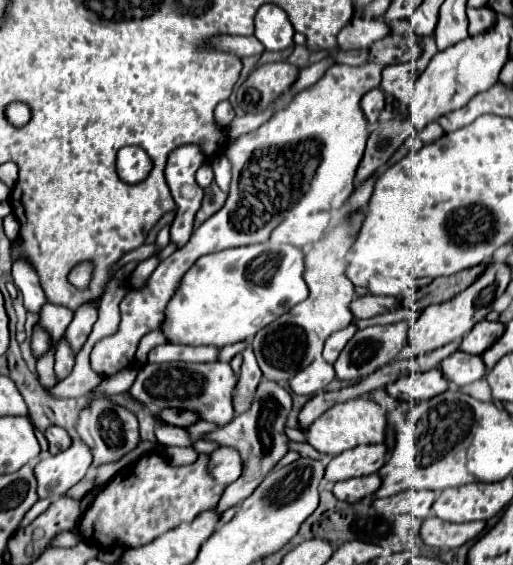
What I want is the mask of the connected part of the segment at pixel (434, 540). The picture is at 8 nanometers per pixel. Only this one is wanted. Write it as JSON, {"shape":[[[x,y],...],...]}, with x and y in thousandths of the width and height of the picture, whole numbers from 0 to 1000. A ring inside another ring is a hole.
{"shape":[[[838,913],[819,927],[819,952],[827,963],[846,970],[893,970],[904,959],[928,952],[943,931],[947,924],[881,927],[854,920],[850,913]]]}

